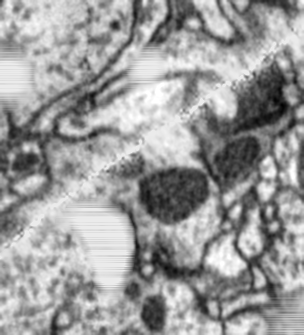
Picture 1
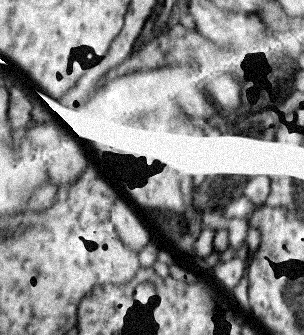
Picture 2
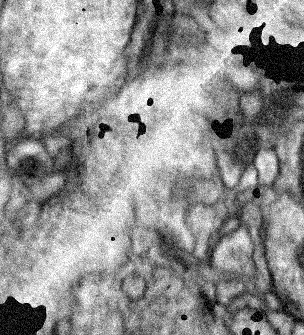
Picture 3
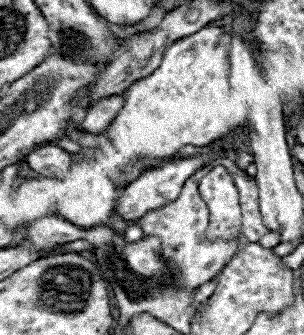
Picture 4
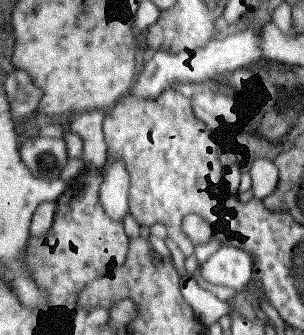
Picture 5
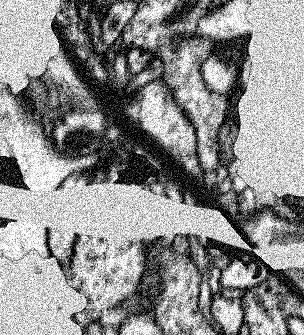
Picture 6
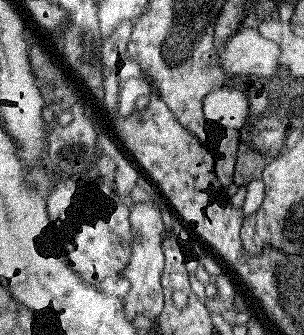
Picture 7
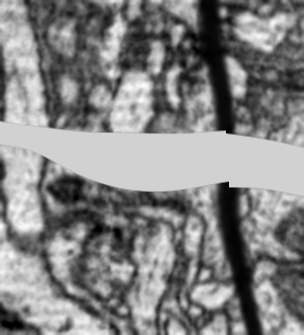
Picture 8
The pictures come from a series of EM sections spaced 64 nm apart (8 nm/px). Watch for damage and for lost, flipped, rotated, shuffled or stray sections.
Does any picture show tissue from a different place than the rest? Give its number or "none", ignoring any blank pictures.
4

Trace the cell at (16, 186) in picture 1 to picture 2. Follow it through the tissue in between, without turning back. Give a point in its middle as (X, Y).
(71, 168)

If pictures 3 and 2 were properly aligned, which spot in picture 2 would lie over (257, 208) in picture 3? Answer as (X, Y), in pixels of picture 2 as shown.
(243, 237)

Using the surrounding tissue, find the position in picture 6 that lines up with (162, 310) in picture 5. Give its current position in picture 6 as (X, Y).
(183, 328)

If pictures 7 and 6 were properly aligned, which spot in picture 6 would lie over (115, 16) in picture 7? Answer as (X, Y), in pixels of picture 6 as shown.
(108, 2)

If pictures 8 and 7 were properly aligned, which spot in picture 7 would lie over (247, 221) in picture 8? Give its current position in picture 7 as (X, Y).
(262, 215)

